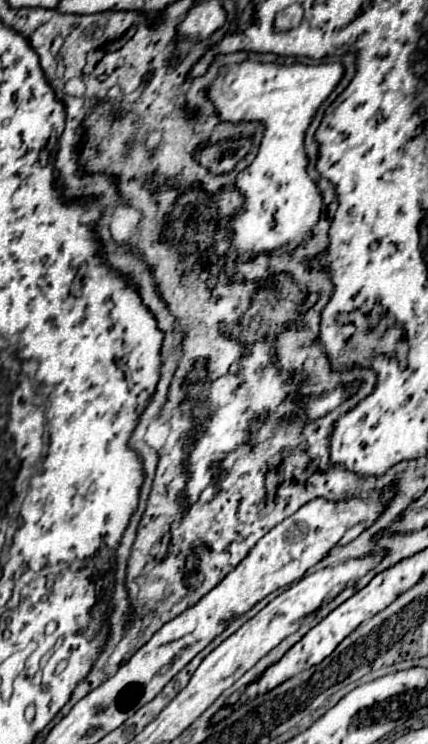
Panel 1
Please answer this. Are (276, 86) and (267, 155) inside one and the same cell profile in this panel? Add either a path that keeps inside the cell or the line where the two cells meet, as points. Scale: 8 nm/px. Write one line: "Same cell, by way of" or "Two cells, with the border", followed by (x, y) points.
Same cell, by way of (292, 87), (297, 124), (271, 152)

